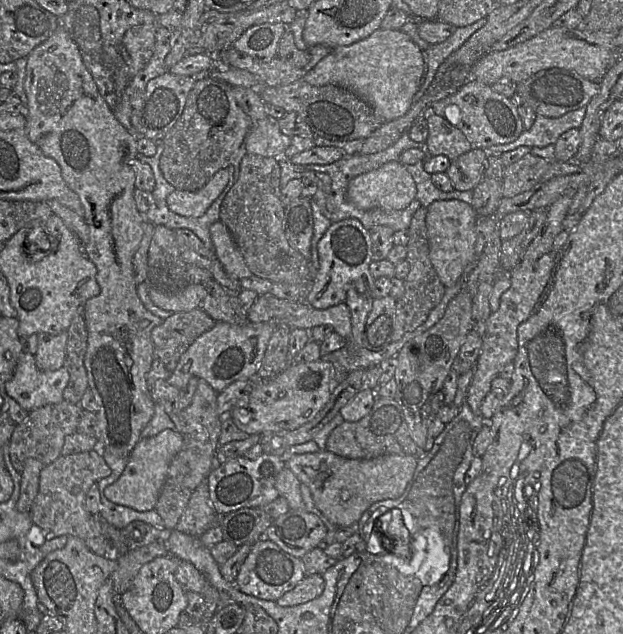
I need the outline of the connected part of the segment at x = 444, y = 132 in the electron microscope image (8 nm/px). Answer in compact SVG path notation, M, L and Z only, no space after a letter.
M433 114L426 118L428 137L427 156L444 155L451 161L472 149L465 135L444 118Z

